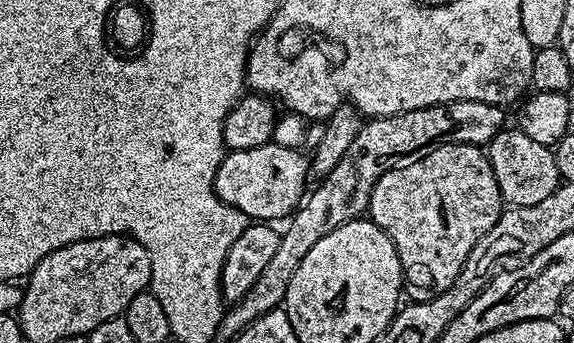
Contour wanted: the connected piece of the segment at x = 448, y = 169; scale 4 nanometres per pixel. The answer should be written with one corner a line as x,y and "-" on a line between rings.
452,142
451,144
443,144
431,152
427,152
427,156
423,156
423,160
415,160
415,164
407,164
407,168
399,168
398,170
387,172
383,176
379,176
379,180
371,192
367,214
373,223
395,244
397,255
401,261
401,281
403,283
404,297
409,302
426,302
435,296
439,296
439,292
447,292
447,288
451,288
451,284
455,280
455,276
459,276
459,272
463,268
463,264
467,260
471,248
475,248
477,241
497,223
502,209
503,203
501,201
501,193
499,192
499,184
495,184
495,172
491,172
488,153
479,146
455,144

